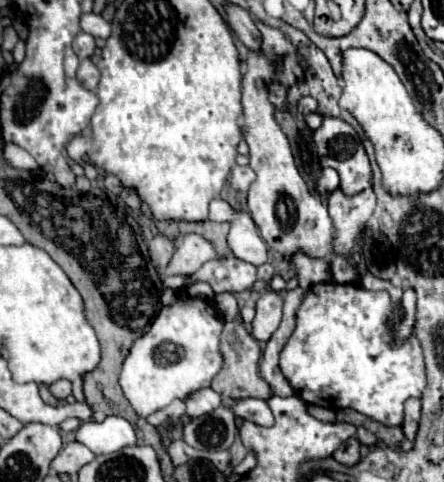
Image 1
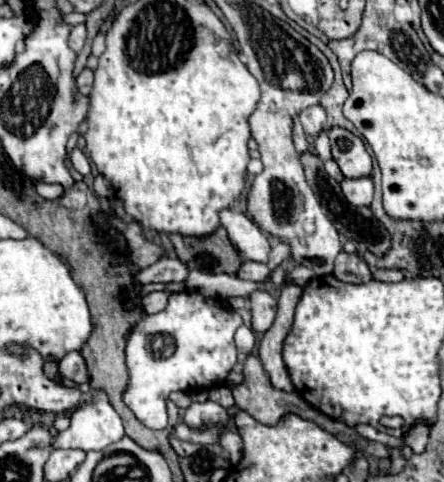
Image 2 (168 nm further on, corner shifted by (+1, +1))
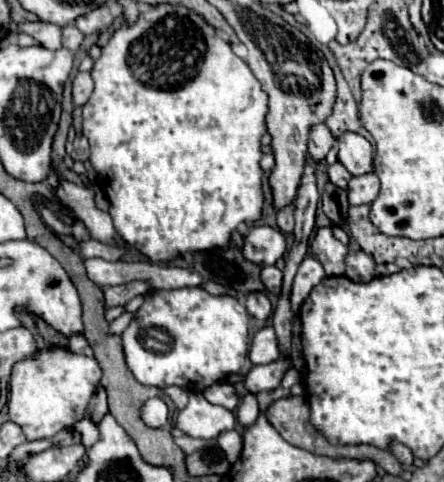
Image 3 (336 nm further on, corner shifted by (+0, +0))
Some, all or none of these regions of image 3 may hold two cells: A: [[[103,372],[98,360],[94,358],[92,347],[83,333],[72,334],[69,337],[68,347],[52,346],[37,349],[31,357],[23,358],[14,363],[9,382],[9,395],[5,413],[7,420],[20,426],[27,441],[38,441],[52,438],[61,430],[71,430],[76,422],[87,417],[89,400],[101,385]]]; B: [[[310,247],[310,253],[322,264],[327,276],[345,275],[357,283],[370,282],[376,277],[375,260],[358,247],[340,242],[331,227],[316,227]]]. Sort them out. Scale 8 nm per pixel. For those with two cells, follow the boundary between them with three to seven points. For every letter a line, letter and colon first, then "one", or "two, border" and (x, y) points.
A: two, border (66, 347), (76, 353), (92, 355)
B: two, border (353, 247), (345, 258), (345, 274)

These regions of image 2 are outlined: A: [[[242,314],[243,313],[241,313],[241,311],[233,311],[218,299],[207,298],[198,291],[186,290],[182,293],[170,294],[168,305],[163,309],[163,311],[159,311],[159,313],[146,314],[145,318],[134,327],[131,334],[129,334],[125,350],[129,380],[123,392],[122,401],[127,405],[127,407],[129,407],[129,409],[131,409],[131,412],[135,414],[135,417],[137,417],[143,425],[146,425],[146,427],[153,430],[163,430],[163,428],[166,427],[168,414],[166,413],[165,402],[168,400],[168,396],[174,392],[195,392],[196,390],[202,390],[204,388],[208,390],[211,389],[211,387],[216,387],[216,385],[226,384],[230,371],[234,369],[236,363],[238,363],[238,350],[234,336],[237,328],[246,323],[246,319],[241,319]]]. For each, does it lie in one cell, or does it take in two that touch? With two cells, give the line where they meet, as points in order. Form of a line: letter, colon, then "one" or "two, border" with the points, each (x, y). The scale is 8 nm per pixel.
A: one

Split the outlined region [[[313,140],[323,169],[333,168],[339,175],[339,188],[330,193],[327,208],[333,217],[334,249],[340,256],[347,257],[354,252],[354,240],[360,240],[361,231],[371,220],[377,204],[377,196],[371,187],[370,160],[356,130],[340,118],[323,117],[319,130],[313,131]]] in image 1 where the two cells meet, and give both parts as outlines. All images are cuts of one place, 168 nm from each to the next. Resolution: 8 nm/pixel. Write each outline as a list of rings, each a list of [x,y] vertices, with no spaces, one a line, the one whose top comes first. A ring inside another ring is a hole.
[[[323,117],[319,130],[313,131],[313,140],[316,143],[320,164],[325,168],[333,168],[339,175],[339,188],[347,196],[353,196],[371,187],[372,167],[362,141],[356,130],[344,120],[334,117]]]
[[[372,187],[353,196],[347,196],[341,188],[330,193],[327,208],[333,217],[333,246],[340,256],[347,257],[354,252],[354,240],[360,240],[361,231],[371,220],[376,204],[377,196]]]

